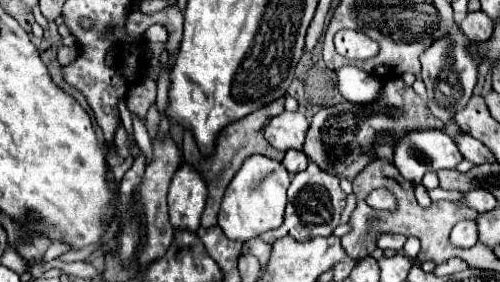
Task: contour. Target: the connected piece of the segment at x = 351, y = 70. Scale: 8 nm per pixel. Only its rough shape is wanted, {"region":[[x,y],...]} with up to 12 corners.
{"region":[[355,66],[337,70],[345,102],[373,104],[381,82]]}

